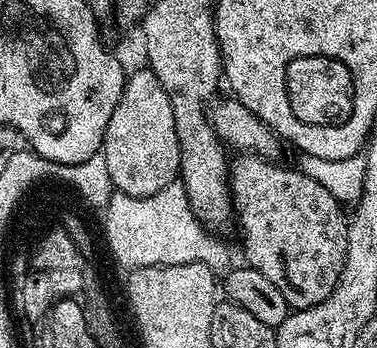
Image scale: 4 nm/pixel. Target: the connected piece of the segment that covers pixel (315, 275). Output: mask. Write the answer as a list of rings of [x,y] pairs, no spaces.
[[[238,155],[229,162],[230,201],[234,204],[233,220],[238,221],[238,233],[242,236],[242,253],[245,264],[250,265],[284,295],[291,310],[310,309],[316,303],[328,299],[340,279],[344,259],[348,251],[348,213],[343,202],[334,198],[332,191],[316,179],[304,175],[296,167],[285,169],[274,165],[273,160],[253,155]]]

